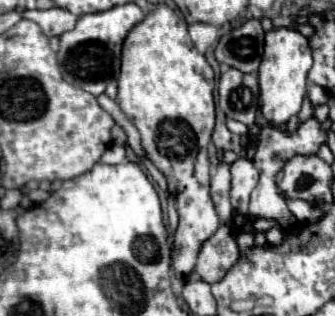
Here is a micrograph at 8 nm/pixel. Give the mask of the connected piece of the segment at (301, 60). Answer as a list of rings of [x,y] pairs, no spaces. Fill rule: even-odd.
[[[274,29],[266,33],[264,55],[260,63],[260,111],[264,119],[274,125],[282,127],[290,121],[290,117],[298,115],[306,97],[306,77],[312,67],[312,51],[308,47],[306,37],[292,29]]]

